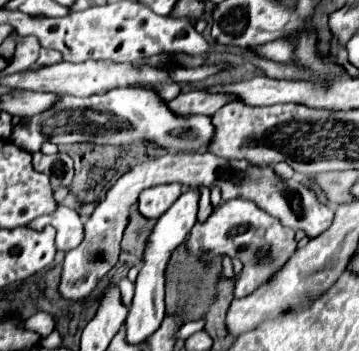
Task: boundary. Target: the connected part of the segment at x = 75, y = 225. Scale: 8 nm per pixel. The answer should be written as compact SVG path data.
M59 204L59 208L51 214L43 214L35 220L31 220L31 224L27 224L33 230L43 230L45 226L53 226L55 228L55 246L57 250L71 250L75 246L79 246L79 240L83 238L83 222L77 214L77 210L71 210L63 204Z

